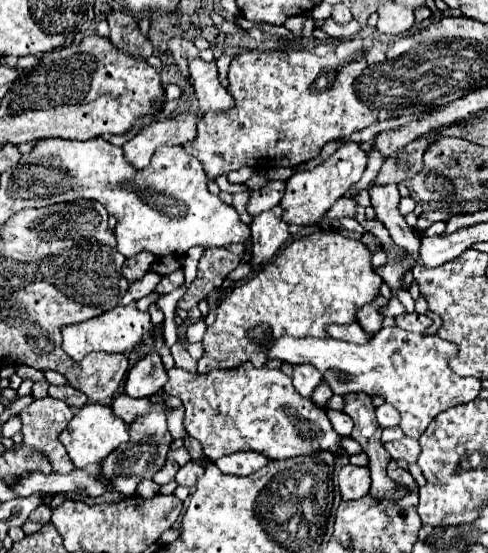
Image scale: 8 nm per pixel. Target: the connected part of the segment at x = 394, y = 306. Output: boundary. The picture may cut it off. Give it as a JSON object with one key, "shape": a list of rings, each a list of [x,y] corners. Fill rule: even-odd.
{"shape":[[[392,296],[392,298],[388,300],[388,304],[380,308],[380,312],[382,312],[384,316],[392,316],[392,318],[394,318],[394,316],[398,316],[398,314],[406,314],[404,306],[400,304],[400,300],[398,300],[396,296]]]}

